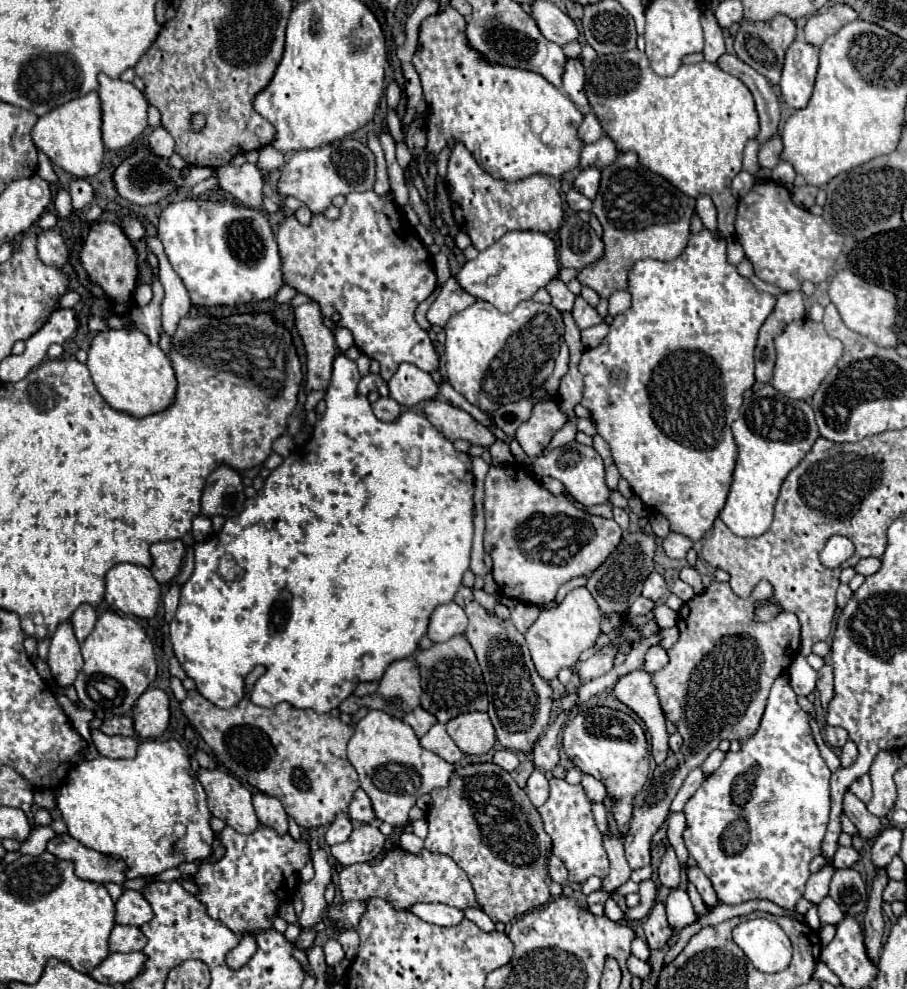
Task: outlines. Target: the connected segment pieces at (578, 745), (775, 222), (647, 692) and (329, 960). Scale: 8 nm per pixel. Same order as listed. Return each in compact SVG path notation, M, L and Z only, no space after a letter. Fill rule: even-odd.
M596 706L576 714L566 724L562 744L566 756L578 770L598 778L606 786L608 796L616 804L612 814L618 822L618 828L626 830L628 818L632 816L632 798L646 784L650 770L650 752L640 724L624 712Z
M756 182L754 188L738 202L736 240L754 266L754 274L782 290L800 290L804 280L820 284L828 280L844 238L832 234L832 228L808 210L796 206L790 192L776 182Z
M644 668L628 672L626 676L618 678L618 682L612 688L612 694L644 720L652 736L652 758L656 764L662 764L670 750L670 734L666 730L666 716L660 708L652 674L648 674Z
M326 942L324 944L324 954L326 954L326 964L328 968L336 968L342 960L344 960L344 950L342 946L336 942Z

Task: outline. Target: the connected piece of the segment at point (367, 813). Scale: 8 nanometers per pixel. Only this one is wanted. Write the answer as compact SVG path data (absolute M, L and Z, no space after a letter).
M358 788L352 802L350 802L350 808L348 808L348 816L356 822L372 822L376 816L374 816L374 810L372 810L372 804L370 804L370 798Z

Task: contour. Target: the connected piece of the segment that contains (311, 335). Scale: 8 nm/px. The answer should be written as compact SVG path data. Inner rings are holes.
M316 302L298 306L294 310L294 318L294 326L306 350L306 390L326 390L332 372L332 358L338 350L334 334L322 324Z

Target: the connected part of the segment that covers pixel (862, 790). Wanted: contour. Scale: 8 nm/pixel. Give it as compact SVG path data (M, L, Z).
M864 774L862 778L854 780L854 782L852 782L852 786L850 786L850 792L852 792L852 794L856 794L864 804L868 804L868 802L870 802L870 798L872 798L870 776L868 776L868 774Z

